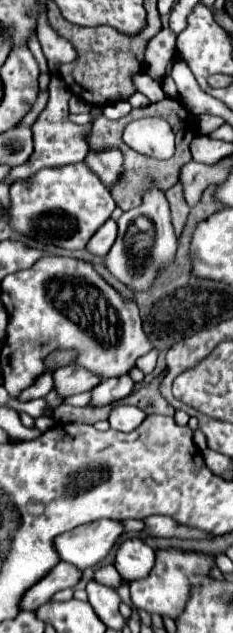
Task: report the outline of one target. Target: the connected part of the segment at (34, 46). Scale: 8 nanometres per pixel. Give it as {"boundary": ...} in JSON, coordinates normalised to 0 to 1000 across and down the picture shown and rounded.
{"boundary":[[[142,52],[142,55],[124,58],[116,71],[124,71],[124,77],[142,81],[142,87],[150,87],[150,93],[159,93],[176,112],[193,115],[193,112],[202,112],[202,96],[193,96],[193,87],[185,87],[185,81],[176,81],[176,71],[167,71],[167,62],[159,62],[159,52]]]}

